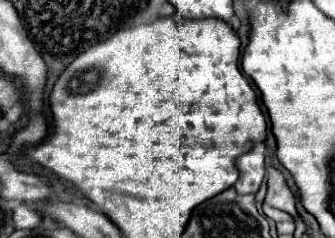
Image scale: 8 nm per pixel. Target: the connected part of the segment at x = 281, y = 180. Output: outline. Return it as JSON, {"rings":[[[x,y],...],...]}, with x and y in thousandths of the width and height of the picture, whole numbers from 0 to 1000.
{"rings":[[[797,702],[797,819],[791,853],[809,870],[827,870],[863,903],[881,903],[881,819],[869,811],[863,777],[851,769],[851,744],[833,710]]]}

